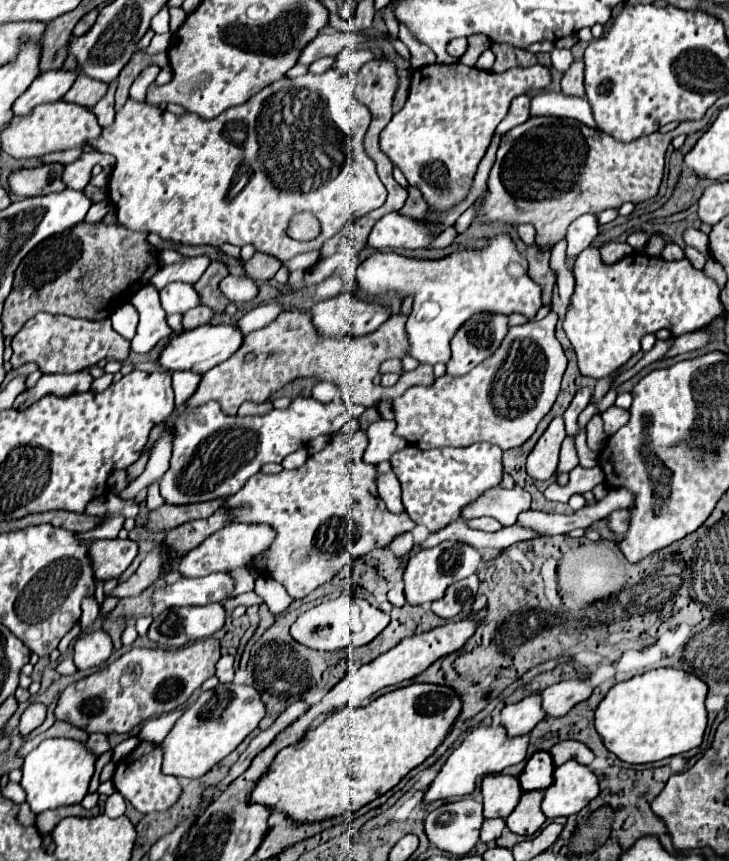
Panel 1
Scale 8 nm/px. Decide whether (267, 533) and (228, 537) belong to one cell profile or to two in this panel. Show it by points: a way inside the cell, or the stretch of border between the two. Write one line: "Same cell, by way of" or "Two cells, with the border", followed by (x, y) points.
Same cell, by way of (247, 537)

